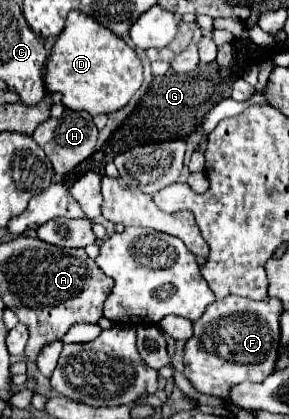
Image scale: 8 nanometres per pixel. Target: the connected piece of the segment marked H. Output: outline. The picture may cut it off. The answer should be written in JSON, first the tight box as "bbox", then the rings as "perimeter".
{"bbox":[33,110,97,176],"perimeter":[[[65,110],[61,118],[49,118],[37,126],[33,132],[33,140],[45,150],[47,158],[53,164],[53,170],[59,176],[69,174],[75,166],[79,166],[85,158],[89,158],[95,150],[97,142],[97,126],[93,124],[93,118],[87,112],[75,112],[75,110]]]}

